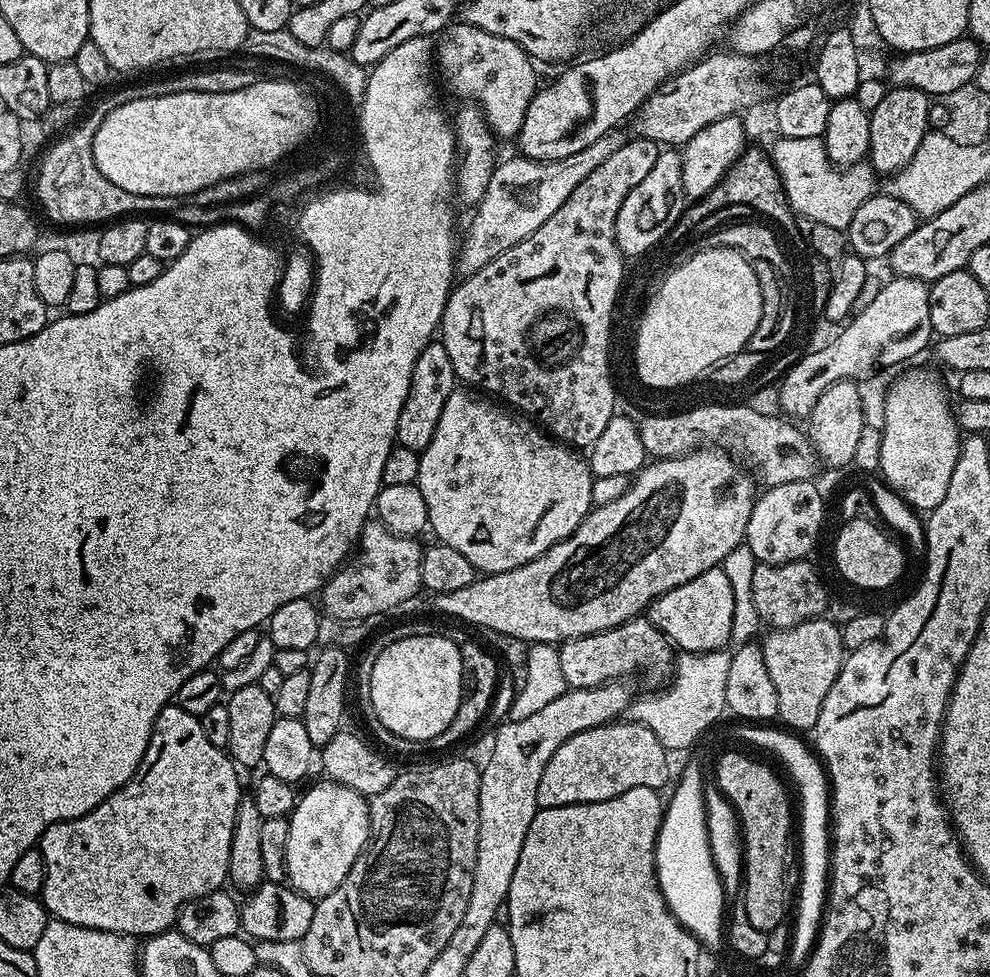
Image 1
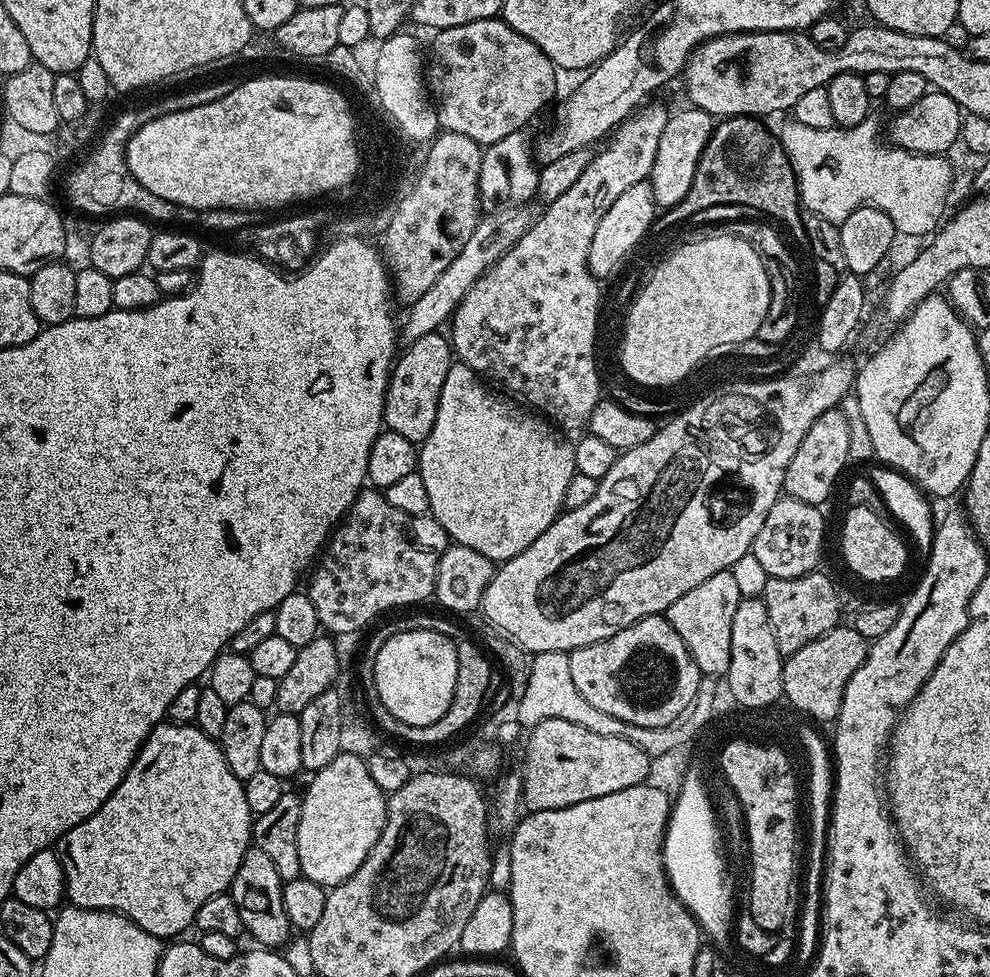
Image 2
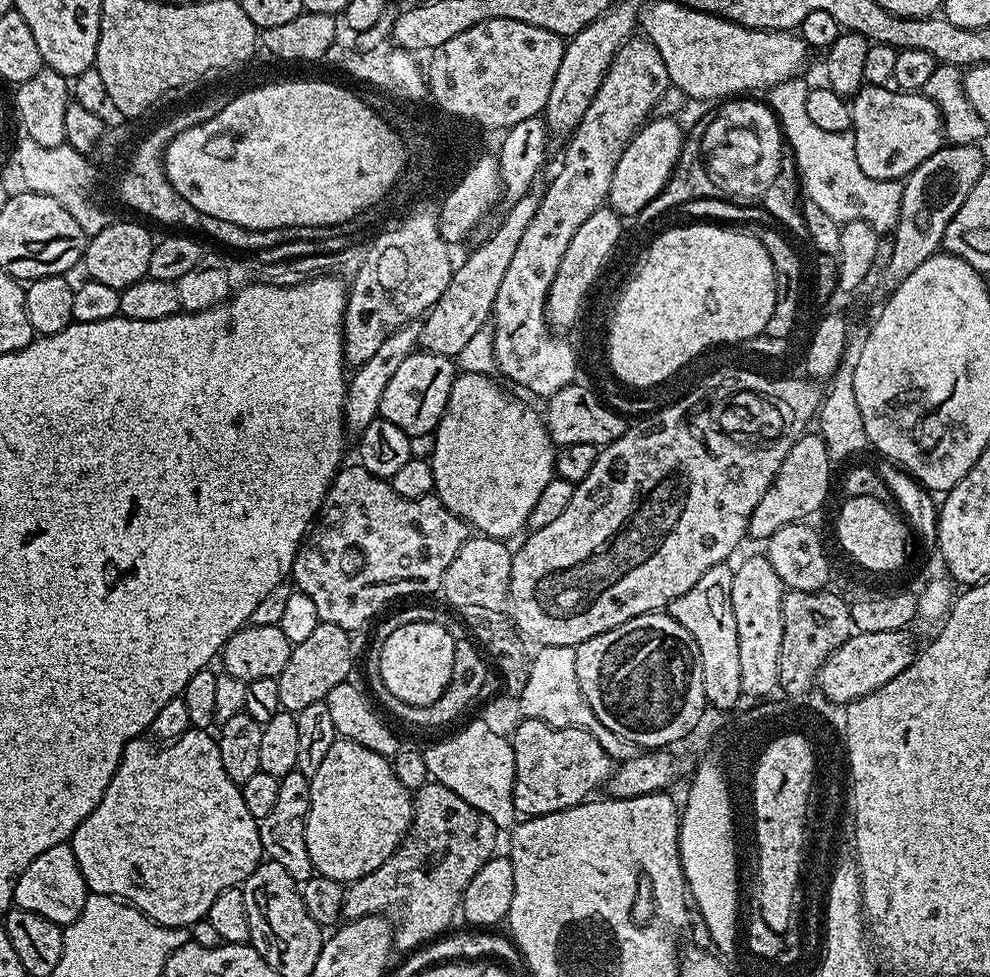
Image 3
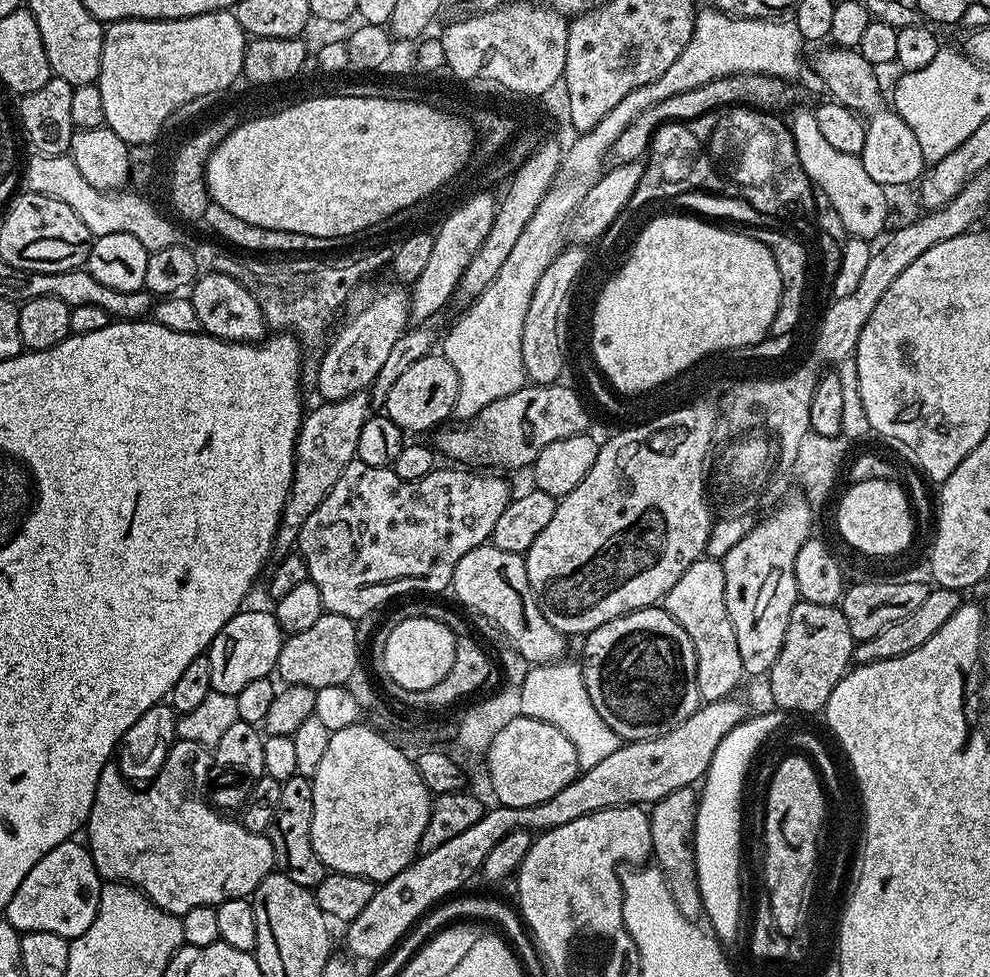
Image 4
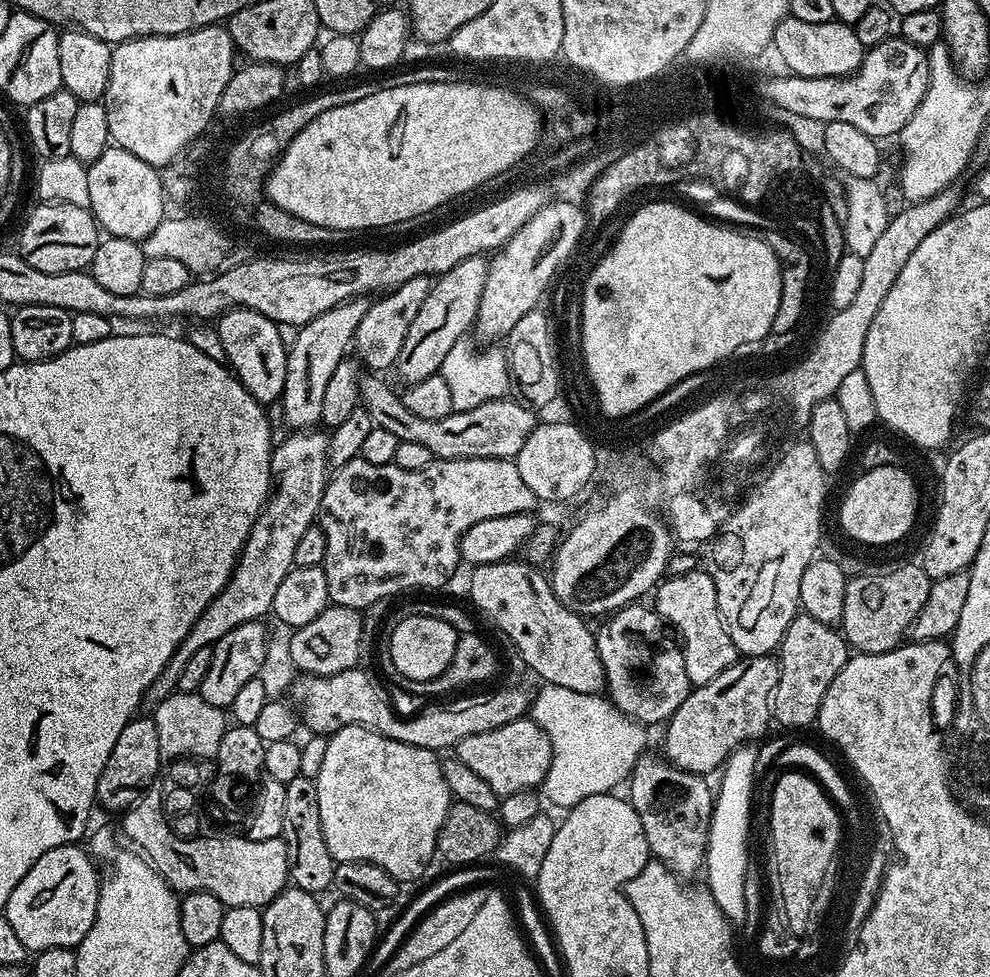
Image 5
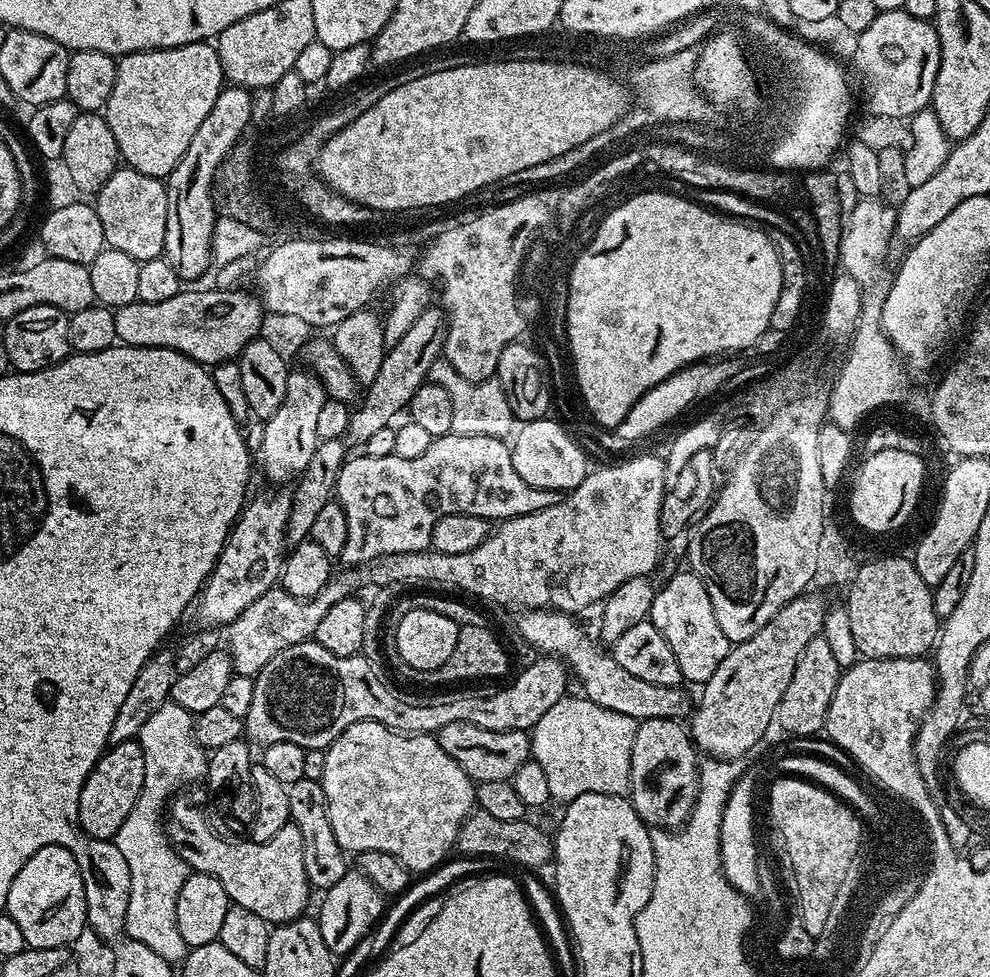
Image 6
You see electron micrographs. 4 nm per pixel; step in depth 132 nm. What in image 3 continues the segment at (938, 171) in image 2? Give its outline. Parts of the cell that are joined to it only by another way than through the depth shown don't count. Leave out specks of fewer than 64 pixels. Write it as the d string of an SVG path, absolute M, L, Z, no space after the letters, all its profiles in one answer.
M797 78L782 82L767 93L766 100L775 112L780 128L784 131L784 139L787 140L788 147L792 149L792 154L796 158L796 170L803 195L817 203L830 218L836 220L841 226L852 220L861 220L869 224L875 232L891 233L900 217L903 183L899 180L879 180L862 174L862 166L858 166L858 158L854 154L851 132L830 134L830 130L822 130L814 126L814 122L810 122L810 117L806 114L806 94L809 85L803 84L802 81L803 79Z

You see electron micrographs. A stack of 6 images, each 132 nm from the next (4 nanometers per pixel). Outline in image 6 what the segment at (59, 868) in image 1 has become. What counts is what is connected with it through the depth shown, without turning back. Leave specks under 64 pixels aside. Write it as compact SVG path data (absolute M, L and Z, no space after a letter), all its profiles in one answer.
M181 790L173 795L166 809L166 831L172 849L186 861L189 869L218 878L231 903L246 906L246 910L258 914L258 918L270 926L298 920L305 915L310 885L298 826L288 823L274 834L274 838L261 844L250 838L223 840L212 829L207 814L196 805L192 790Z

